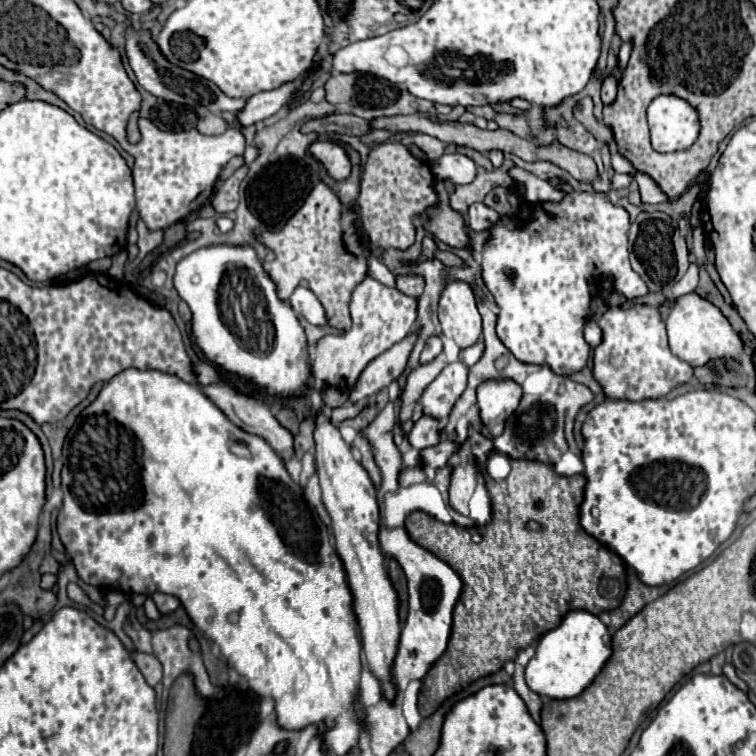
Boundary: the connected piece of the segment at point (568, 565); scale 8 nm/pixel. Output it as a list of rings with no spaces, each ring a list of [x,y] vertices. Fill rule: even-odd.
[[[512,461],[512,471],[506,479],[494,481],[486,479],[486,487],[492,495],[494,517],[488,525],[480,527],[482,543],[472,543],[472,529],[448,525],[436,521],[432,515],[414,511],[406,517],[406,531],[412,541],[432,551],[438,559],[448,563],[460,579],[464,579],[464,591],[460,603],[454,611],[454,625],[448,643],[448,651],[434,663],[428,675],[422,681],[422,695],[428,703],[420,703],[422,717],[432,715],[444,699],[468,687],[472,681],[500,671],[508,661],[516,661],[518,653],[538,641],[544,633],[558,627],[566,613],[574,609],[584,609],[592,615],[612,611],[620,607],[626,593],[626,565],[624,561],[610,551],[604,543],[588,535],[580,525],[580,503],[584,499],[586,477],[572,475],[562,477],[554,467],[540,461]],[[528,521],[540,525],[538,531],[530,531]]]

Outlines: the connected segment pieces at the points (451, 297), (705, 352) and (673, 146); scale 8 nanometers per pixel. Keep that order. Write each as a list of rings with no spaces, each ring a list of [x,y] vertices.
[[[450,281],[438,305],[442,335],[454,339],[460,349],[472,347],[482,335],[482,319],[472,289],[464,281]]]
[[[696,293],[676,299],[666,319],[666,325],[668,325],[668,343],[672,353],[682,361],[688,361],[692,367],[704,365],[708,363],[708,359],[716,359],[716,357],[738,359],[742,351],[742,339],[730,327],[728,319],[720,313],[720,309],[716,309],[710,301],[702,299]]]
[[[674,93],[652,99],[648,105],[648,125],[652,147],[660,153],[690,149],[700,135],[696,107]]]

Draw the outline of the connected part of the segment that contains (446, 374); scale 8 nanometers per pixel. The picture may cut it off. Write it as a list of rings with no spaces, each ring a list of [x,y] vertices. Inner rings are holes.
[[[458,359],[456,363],[450,363],[420,397],[420,407],[424,409],[424,415],[432,415],[440,421],[446,421],[454,403],[466,391],[466,385],[468,367],[462,359]]]

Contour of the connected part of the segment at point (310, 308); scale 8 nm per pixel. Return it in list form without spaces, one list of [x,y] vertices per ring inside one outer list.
[[[296,287],[290,305],[298,315],[308,319],[312,325],[328,325],[328,315],[324,311],[324,305],[318,301],[318,297],[308,287]]]

